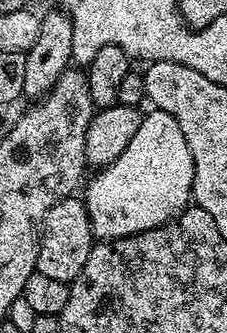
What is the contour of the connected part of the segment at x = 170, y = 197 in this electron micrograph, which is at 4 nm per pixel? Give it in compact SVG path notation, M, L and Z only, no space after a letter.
M151 108L149 112L143 116L136 135L132 135L132 143L112 164L85 182L84 200L95 238L115 241L155 229L179 217L191 204L194 164L188 139L184 139L180 123L166 109Z

